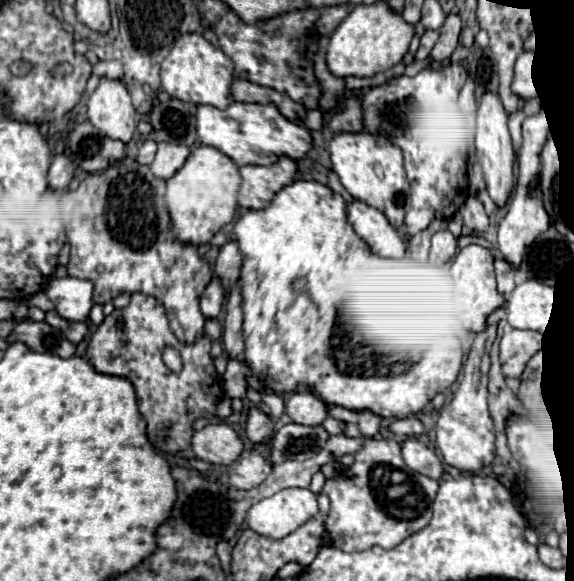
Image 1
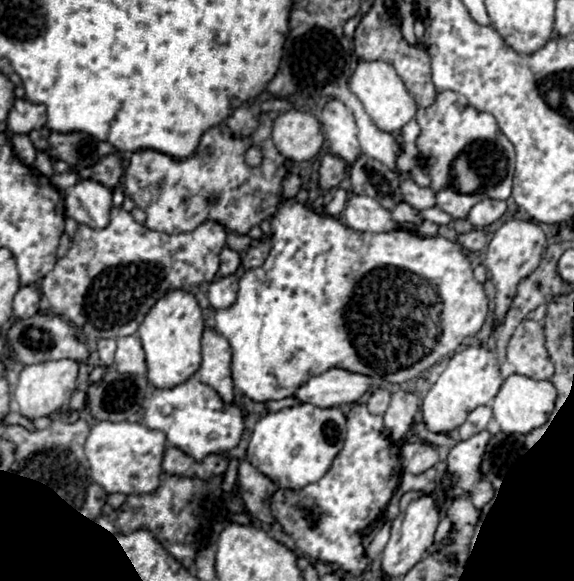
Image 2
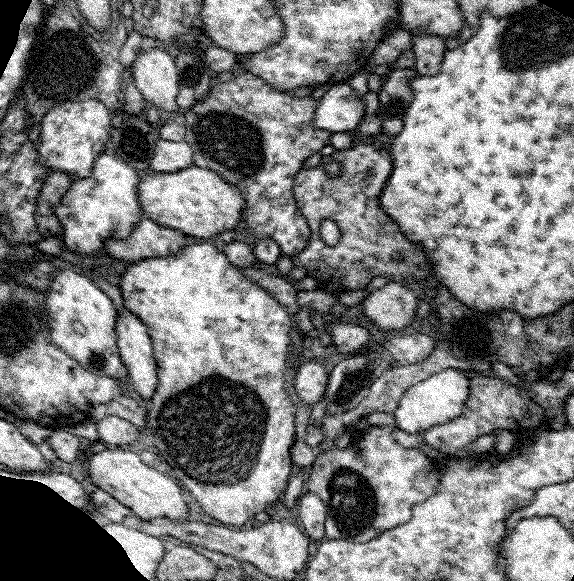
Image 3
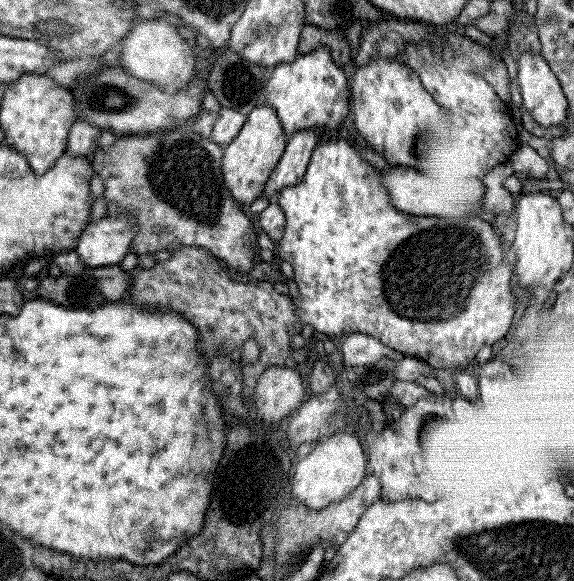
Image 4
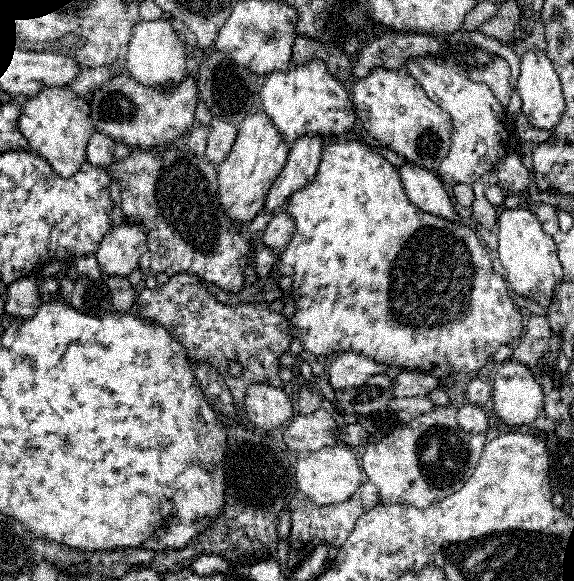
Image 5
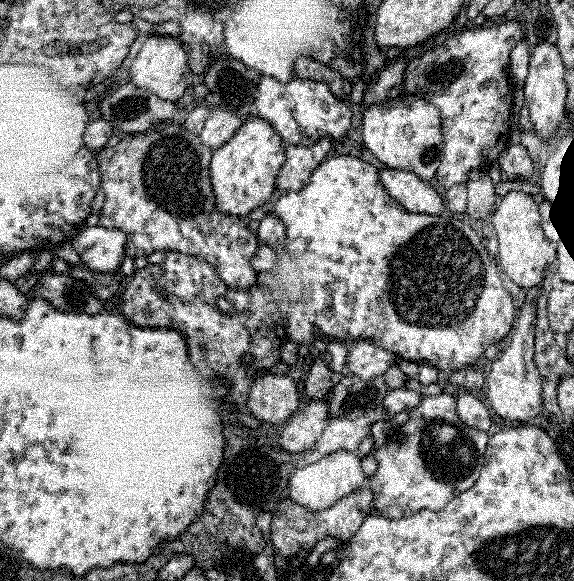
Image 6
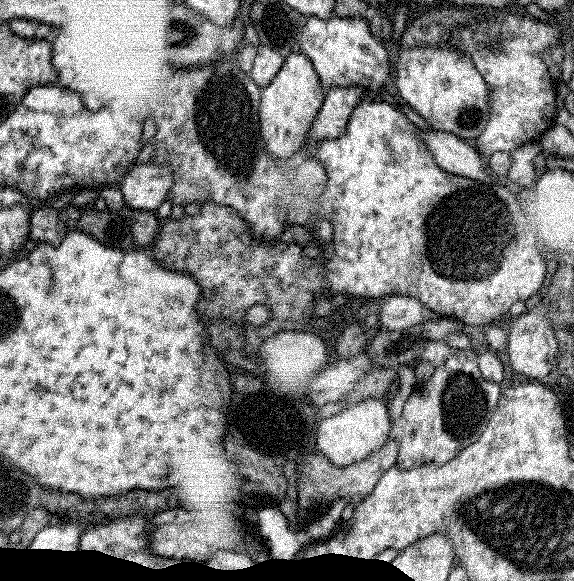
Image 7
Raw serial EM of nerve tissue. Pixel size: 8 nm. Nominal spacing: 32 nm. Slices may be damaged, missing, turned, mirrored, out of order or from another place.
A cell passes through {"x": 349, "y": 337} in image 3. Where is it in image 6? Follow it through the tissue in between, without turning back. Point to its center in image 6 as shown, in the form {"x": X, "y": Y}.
{"x": 317, "y": 381}

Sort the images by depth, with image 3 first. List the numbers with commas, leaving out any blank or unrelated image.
3, 1, 6, 2, 7, 4, 5

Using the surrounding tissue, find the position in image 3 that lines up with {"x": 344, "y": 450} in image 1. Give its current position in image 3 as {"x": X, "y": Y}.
{"x": 335, "y": 437}

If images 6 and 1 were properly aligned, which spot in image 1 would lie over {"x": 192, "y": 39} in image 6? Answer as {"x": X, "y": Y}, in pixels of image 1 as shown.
{"x": 135, "y": 80}

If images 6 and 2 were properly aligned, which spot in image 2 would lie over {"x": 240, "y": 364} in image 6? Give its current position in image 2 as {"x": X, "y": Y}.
{"x": 249, "y": 149}

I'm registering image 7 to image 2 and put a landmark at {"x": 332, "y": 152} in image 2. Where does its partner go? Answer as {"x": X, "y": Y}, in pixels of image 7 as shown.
{"x": 341, "y": 355}

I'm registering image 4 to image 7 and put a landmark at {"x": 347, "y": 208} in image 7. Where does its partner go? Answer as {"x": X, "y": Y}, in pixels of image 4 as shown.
{"x": 304, "y": 252}

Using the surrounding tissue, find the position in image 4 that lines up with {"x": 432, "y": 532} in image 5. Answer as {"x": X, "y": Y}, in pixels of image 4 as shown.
{"x": 443, "y": 525}

